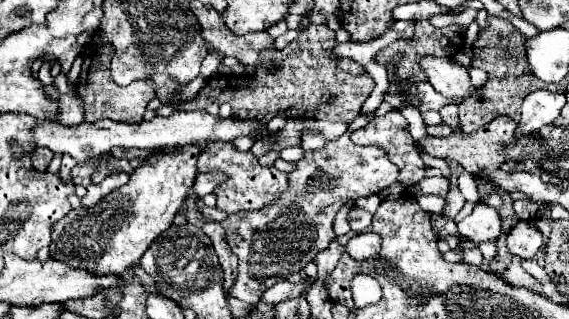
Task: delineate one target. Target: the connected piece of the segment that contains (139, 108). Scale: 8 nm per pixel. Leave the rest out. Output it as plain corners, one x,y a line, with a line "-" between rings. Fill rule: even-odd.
99,30
95,32
93,40
97,42
89,42
85,52
83,52
83,68
81,68
81,78
75,84
77,94
81,96
83,104
85,104
85,120
87,122
95,122
99,118
113,118
117,122
129,122
129,124
139,124
143,120
143,114
147,110
147,104
153,100
157,86
153,80
137,80
129,86
117,86
111,78
109,78
109,50
111,44
105,42
105,34

